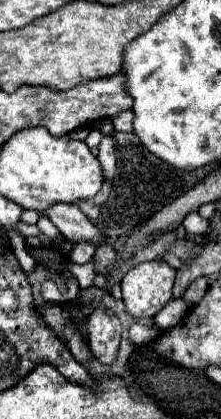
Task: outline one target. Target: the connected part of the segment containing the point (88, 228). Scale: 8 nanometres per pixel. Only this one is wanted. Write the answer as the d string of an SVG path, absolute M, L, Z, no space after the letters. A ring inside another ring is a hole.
M54 204L42 210L42 216L48 216L54 226L62 232L62 236L70 242L90 240L96 244L104 242L104 236L96 230L96 226L78 210L76 204Z

